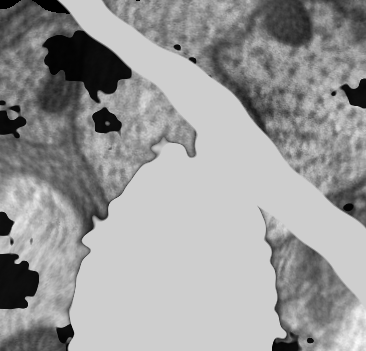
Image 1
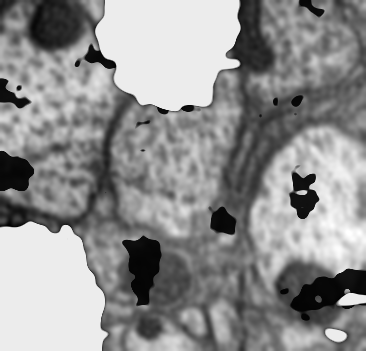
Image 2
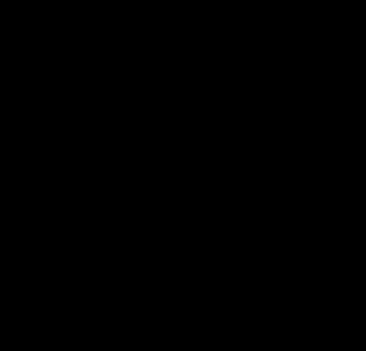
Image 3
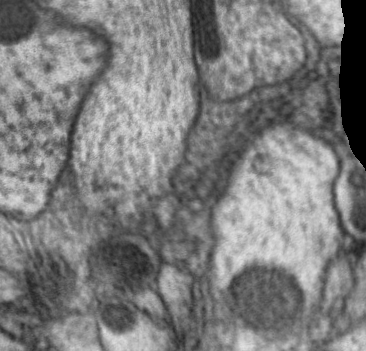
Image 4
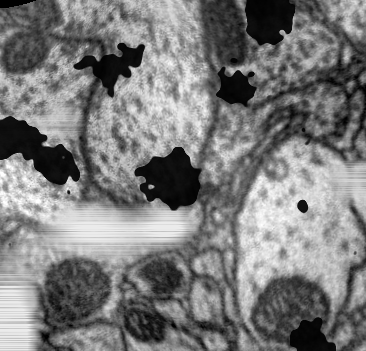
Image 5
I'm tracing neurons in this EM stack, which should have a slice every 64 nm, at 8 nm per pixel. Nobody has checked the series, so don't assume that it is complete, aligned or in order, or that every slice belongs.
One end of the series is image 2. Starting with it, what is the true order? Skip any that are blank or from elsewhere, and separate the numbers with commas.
2, 1, 4, 5

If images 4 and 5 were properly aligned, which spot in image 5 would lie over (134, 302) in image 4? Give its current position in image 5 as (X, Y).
(161, 313)

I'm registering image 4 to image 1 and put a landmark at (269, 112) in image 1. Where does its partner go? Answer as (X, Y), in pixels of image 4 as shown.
(59, 121)

